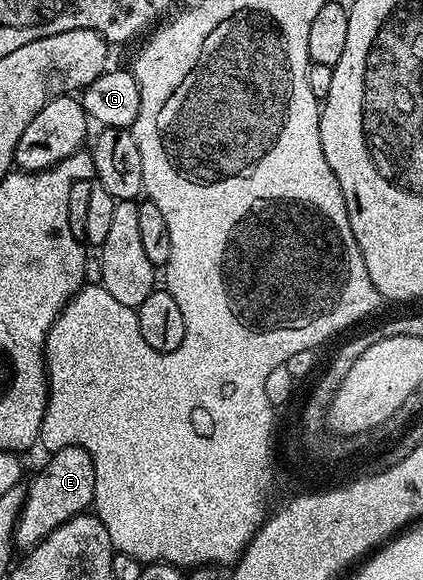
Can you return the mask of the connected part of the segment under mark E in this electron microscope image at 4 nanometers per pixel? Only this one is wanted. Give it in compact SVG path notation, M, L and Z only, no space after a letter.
M63 447L47 456L48 464L37 473L28 485L24 499L24 508L20 511L20 520L16 523L17 548L31 549L54 528L71 519L73 515L85 514L93 506L94 497L94 461L90 453L81 447Z

